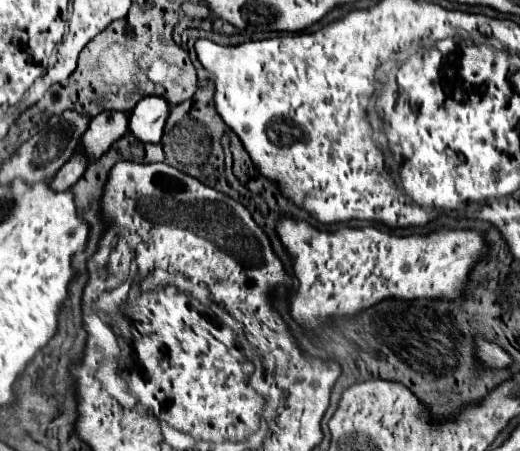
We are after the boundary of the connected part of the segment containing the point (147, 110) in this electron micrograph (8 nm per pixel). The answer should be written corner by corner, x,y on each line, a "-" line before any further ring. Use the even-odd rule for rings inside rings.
144,97
142,101
138,101
130,115
130,133
142,143
158,143
168,113
170,105
168,101
164,101
164,97

